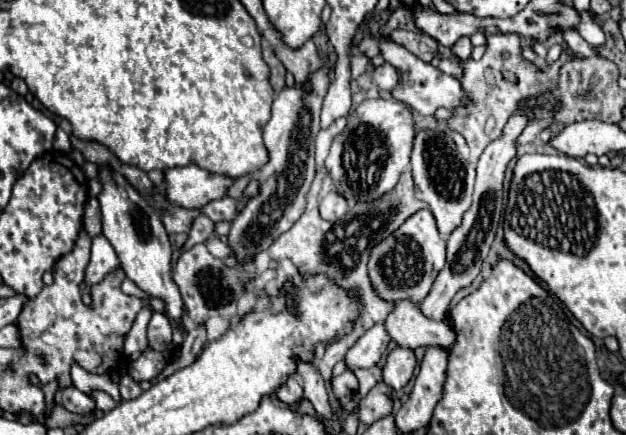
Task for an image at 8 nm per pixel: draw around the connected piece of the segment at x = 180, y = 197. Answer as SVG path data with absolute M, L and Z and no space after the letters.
M188 165L164 171L164 183L168 201L186 209L200 209L210 201L222 199L234 179L228 175L208 173L198 165Z

